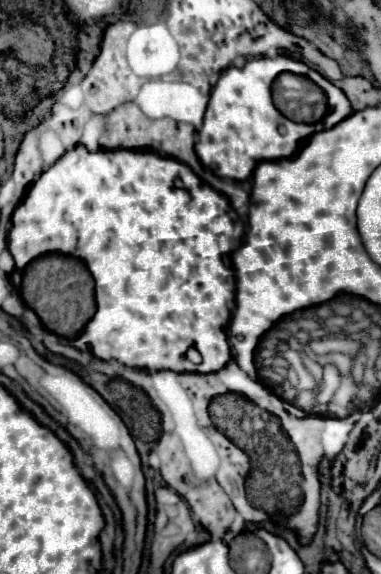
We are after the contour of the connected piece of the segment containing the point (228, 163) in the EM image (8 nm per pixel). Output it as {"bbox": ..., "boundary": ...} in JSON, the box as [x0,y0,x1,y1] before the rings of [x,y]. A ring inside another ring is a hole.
{"bbox":[196,56,314,180],"boundary":[[[290,56],[278,58],[254,58],[242,68],[226,68],[216,86],[212,88],[208,110],[204,116],[204,124],[198,132],[196,154],[206,168],[210,168],[220,178],[230,180],[246,180],[252,170],[266,160],[280,160],[290,158],[298,146],[310,138],[314,126],[310,124],[296,124],[284,118],[276,106],[272,104],[272,82],[278,74],[292,72],[306,76],[310,68],[294,60]],[[278,124],[284,124],[286,134],[278,132]]]}

